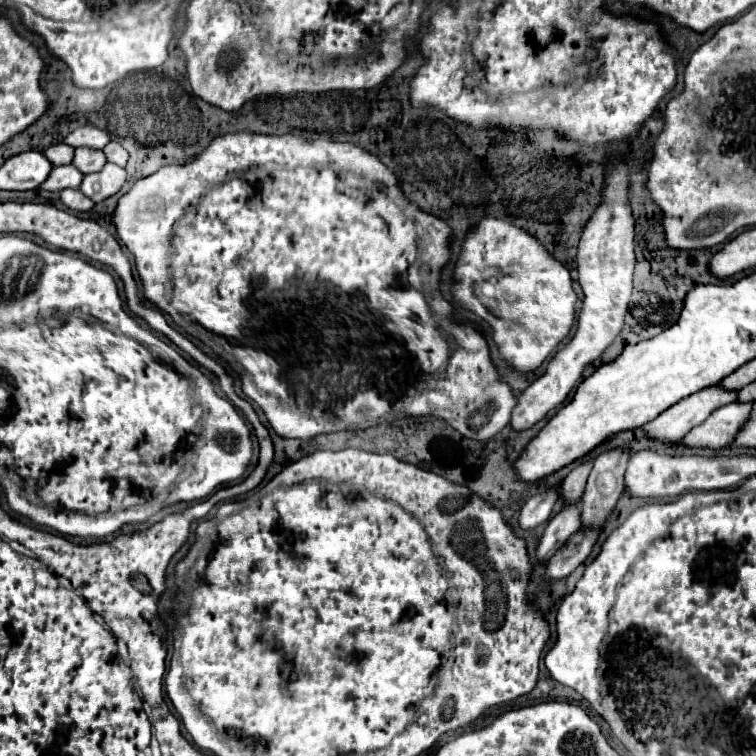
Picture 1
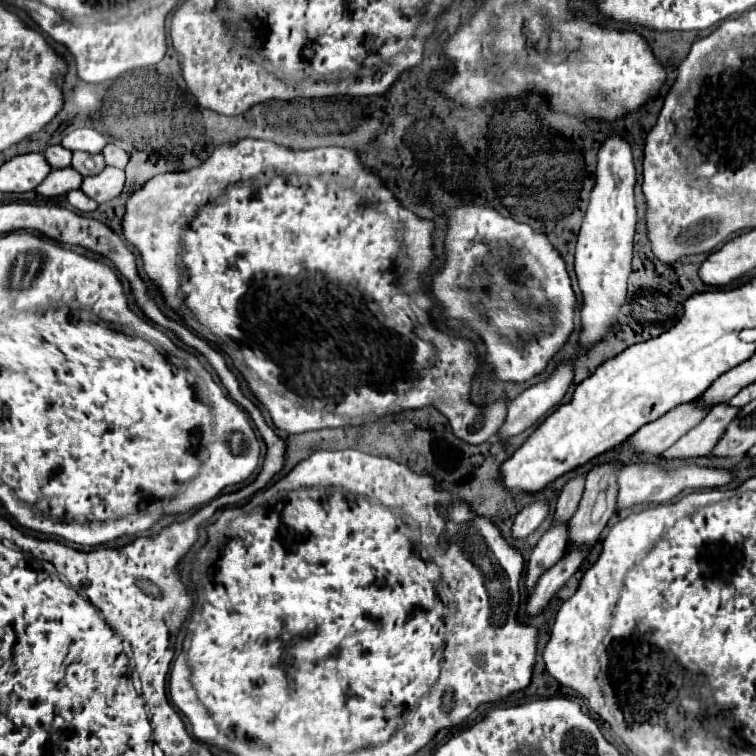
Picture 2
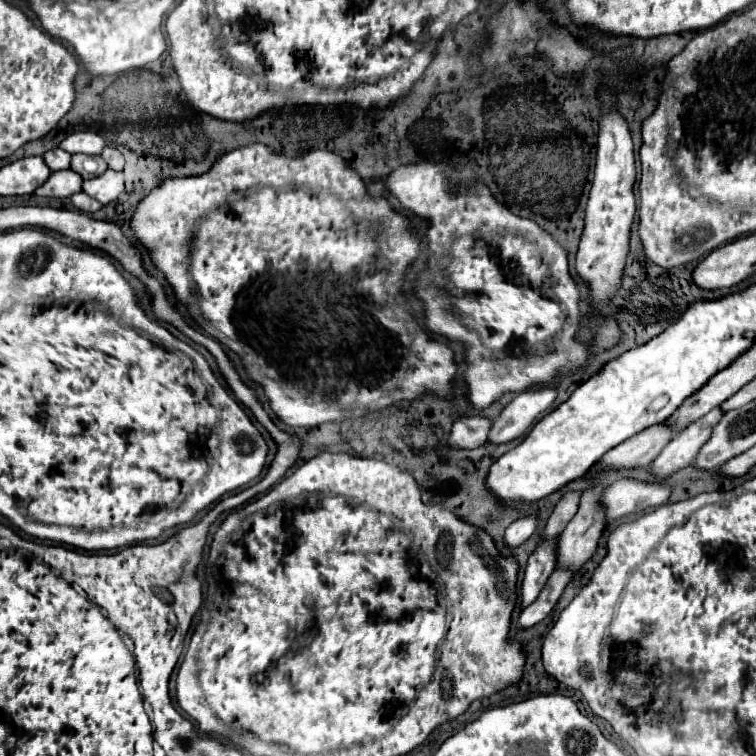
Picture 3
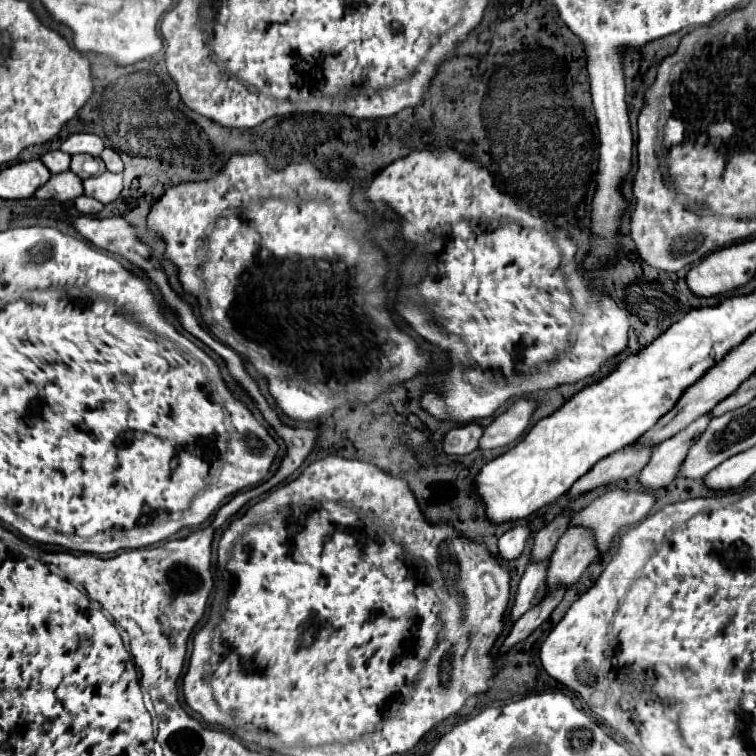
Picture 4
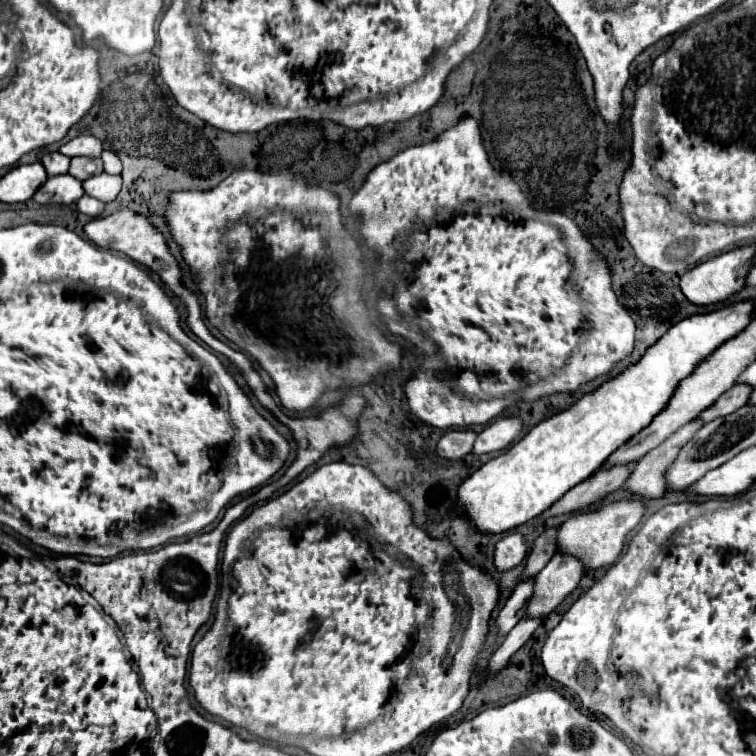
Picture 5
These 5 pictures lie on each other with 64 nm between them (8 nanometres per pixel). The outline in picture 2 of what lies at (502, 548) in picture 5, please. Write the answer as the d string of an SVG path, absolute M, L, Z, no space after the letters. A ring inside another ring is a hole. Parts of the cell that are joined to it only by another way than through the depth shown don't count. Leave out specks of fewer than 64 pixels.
M536 500L520 510L520 514L514 518L512 526L512 536L514 538L526 538L530 532L534 532L544 518L548 516L548 502L546 500Z

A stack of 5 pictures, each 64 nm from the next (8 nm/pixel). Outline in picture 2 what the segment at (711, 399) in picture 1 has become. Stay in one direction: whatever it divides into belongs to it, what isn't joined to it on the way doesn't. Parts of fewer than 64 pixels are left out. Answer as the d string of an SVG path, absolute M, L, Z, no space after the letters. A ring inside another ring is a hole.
M700 398L692 402L684 402L684 406L676 406L676 410L670 410L668 414L664 414L664 418L644 424L630 438L630 448L646 454L662 454L688 430L700 424L704 416L710 412L710 408L712 406L704 404Z

